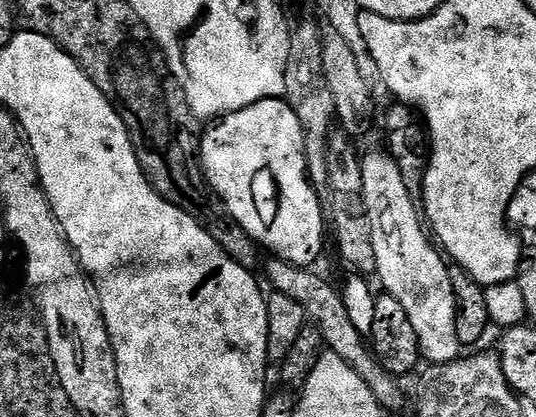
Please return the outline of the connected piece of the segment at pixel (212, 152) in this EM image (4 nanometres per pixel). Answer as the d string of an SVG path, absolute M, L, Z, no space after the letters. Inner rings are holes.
M280 97L263 99L251 107L227 114L214 125L217 125L214 129L204 130L199 160L210 190L216 196L218 193L225 204L224 212L238 221L262 250L270 249L274 258L292 265L316 266L325 245L327 217L321 214L318 190L313 188L305 169L303 127L299 127L299 119L288 101Z

